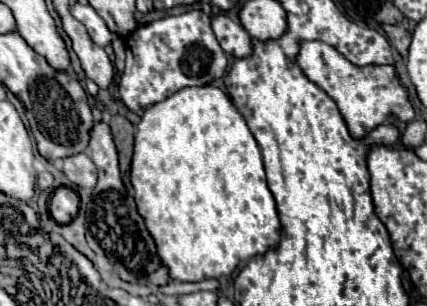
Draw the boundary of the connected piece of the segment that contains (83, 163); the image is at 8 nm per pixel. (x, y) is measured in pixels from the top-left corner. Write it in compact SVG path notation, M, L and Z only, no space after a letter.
M85 153L63 159L63 173L71 185L81 189L93 189L97 183L97 167Z

